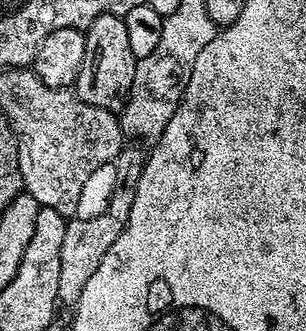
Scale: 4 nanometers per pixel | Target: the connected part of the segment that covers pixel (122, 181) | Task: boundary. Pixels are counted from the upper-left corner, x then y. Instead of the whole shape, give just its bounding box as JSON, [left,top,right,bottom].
[58,145,146,307]

